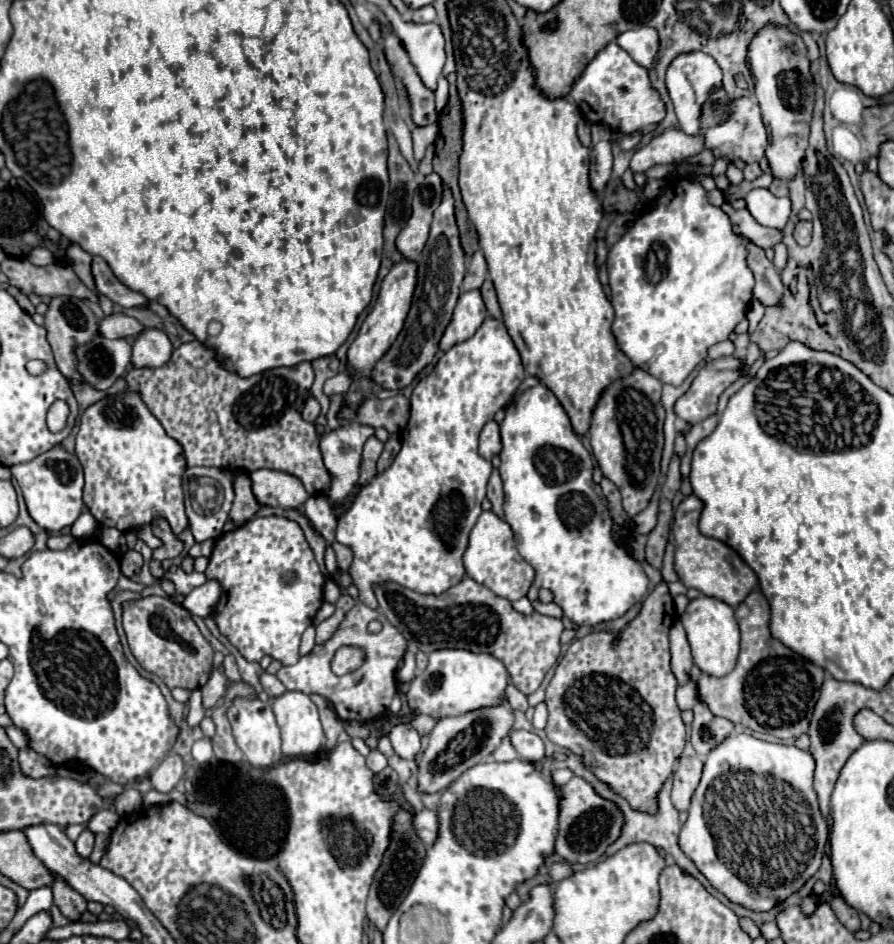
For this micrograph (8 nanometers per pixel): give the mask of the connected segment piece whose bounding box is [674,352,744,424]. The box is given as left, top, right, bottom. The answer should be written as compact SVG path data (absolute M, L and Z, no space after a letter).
M736 352L726 358L706 362L692 386L684 396L678 398L674 412L688 424L698 424L708 416L716 414L716 404L720 394L734 384L744 370L744 358Z

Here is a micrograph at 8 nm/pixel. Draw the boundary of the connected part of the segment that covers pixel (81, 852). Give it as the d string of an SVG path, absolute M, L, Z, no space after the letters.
M84 830L84 832L78 836L78 840L74 842L78 856L80 856L80 858L88 858L90 852L92 852L92 844L94 844L94 834L88 832L88 830Z

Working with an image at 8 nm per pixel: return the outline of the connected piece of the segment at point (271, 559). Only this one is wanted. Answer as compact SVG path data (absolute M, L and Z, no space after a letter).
M284 516L254 518L236 530L224 532L214 544L212 560L206 568L206 578L212 578L222 586L222 594L212 610L212 618L218 624L220 634L226 636L246 660L260 662L264 654L270 654L286 666L296 664L296 660L300 658L300 638L322 606L324 574L314 560L302 528L294 520Z

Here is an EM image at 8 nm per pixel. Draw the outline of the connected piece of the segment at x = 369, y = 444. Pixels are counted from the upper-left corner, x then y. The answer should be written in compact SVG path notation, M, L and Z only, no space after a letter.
M374 436L366 440L366 444L364 444L364 452L362 452L362 472L360 472L358 486L368 484L368 482L376 476L376 460L380 458L382 448L384 448L384 444L378 442Z

